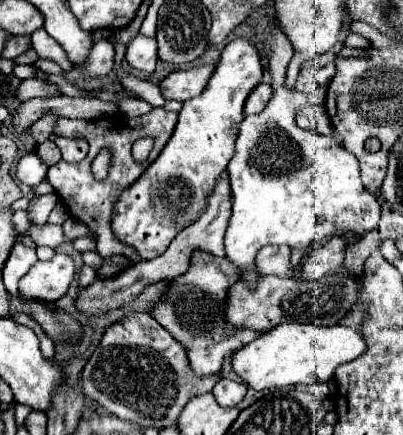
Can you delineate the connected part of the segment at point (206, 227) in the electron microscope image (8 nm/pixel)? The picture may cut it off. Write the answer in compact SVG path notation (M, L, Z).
M222 173L214 193L208 199L206 211L200 215L200 219L196 223L192 223L190 227L186 227L182 233L176 235L176 239L172 241L172 245L166 249L164 255L160 255L160 257L156 257L152 261L138 263L138 265L126 269L124 273L116 275L114 279L96 279L90 287L80 291L78 299L76 299L76 309L80 313L84 313L86 317L106 315L106 313L110 313L114 309L120 309L120 307L128 305L134 297L138 297L148 285L164 281L164 279L172 279L176 275L184 275L184 271L188 271L188 263L192 261L192 251L208 251L208 253L212 253L216 257L226 257L222 241L224 241L226 225L228 225L228 219L230 219L230 211L232 211L232 203L230 203L228 173Z

